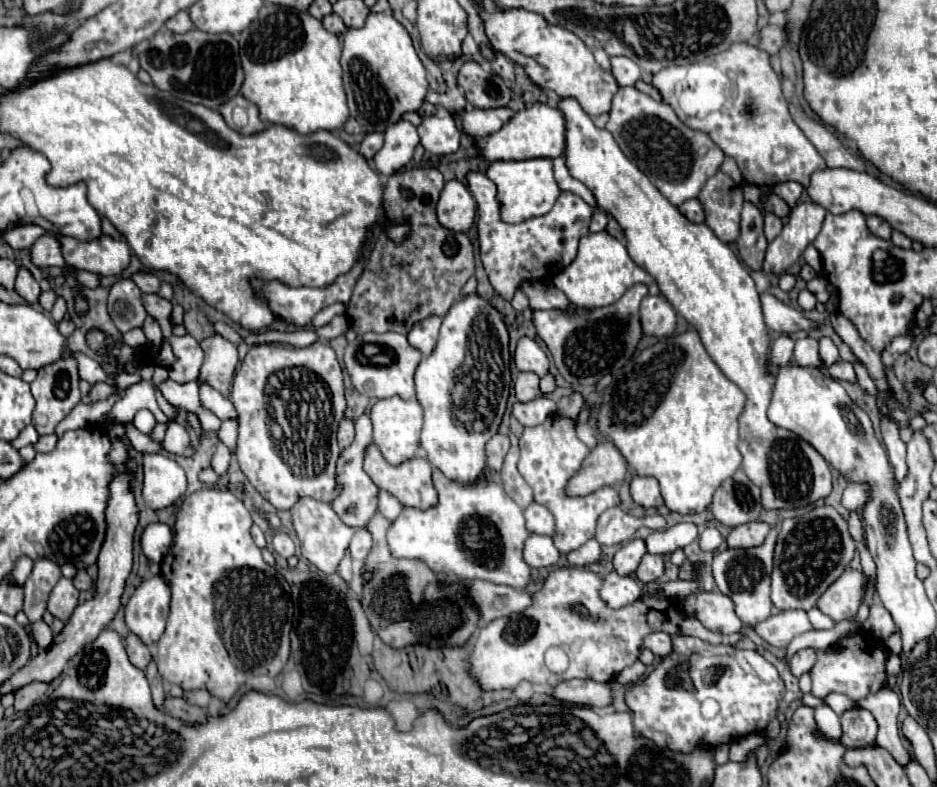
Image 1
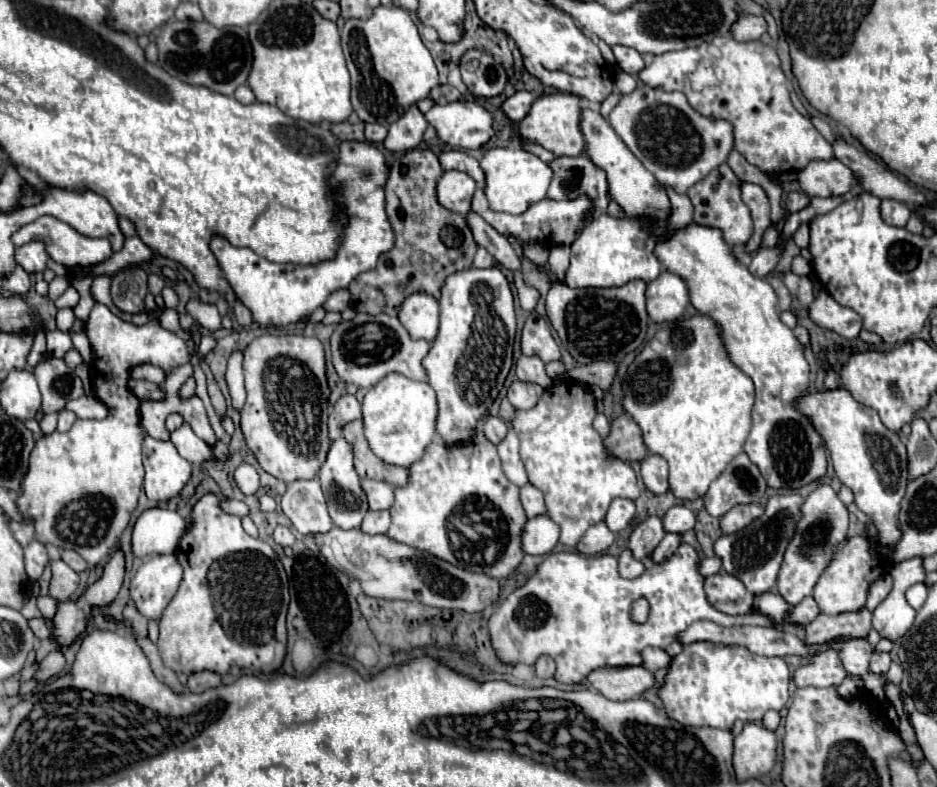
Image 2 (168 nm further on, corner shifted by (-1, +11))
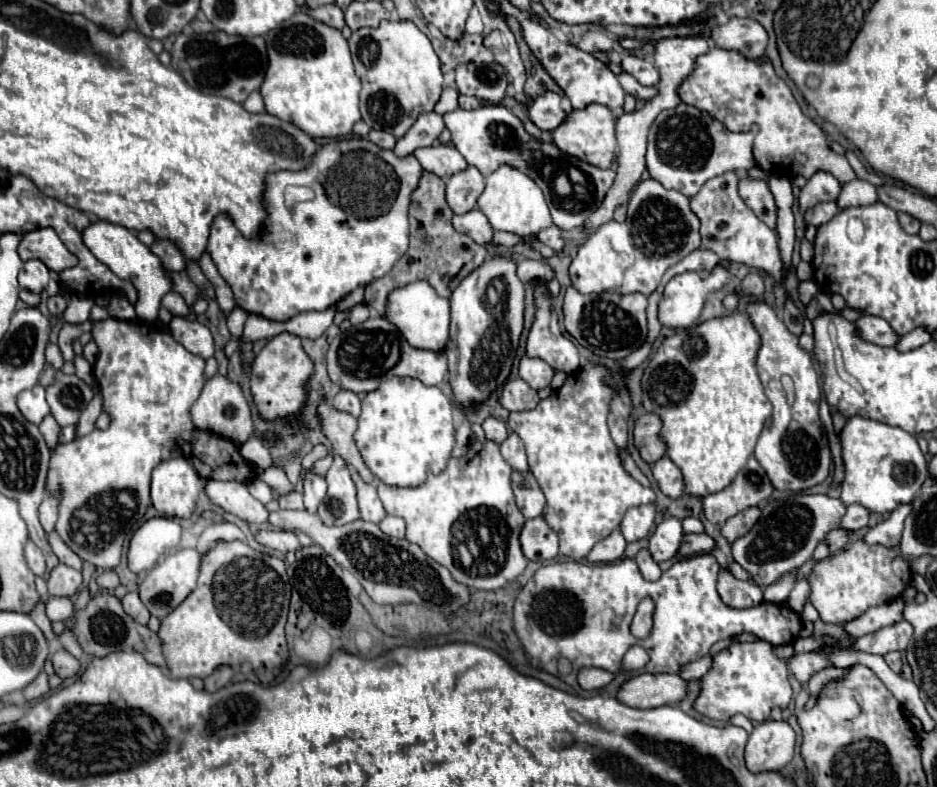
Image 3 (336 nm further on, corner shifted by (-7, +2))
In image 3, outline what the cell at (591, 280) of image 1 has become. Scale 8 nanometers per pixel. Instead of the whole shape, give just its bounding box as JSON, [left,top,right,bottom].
[569,179,701,295]

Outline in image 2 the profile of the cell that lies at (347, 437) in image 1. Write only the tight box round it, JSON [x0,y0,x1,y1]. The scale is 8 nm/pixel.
[329,394,361,440]

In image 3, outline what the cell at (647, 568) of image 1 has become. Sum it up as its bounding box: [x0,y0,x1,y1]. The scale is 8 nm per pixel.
[677,533,715,557]

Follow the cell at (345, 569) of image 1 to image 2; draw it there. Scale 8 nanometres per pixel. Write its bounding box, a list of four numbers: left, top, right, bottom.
[319,438,367,528]

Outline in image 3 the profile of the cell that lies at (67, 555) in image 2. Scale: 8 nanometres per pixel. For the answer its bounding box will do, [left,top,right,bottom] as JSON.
[49,531,83,571]

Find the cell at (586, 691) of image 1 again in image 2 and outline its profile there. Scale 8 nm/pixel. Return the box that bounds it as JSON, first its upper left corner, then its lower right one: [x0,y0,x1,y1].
[587,666,655,700]

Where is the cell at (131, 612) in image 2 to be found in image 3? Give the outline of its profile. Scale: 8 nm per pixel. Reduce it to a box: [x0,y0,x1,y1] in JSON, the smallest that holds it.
[121,593,149,625]

